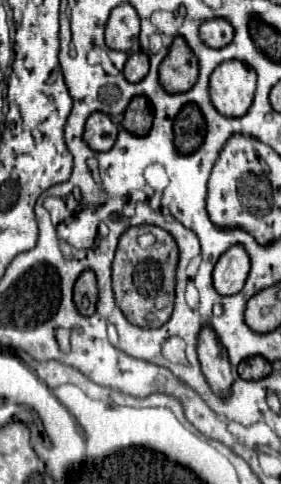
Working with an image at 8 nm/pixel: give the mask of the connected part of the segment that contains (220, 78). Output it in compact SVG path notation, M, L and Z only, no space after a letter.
M227 60L221 62L209 82L209 92L213 106L223 116L243 116L255 94L255 80L257 74L241 60Z

